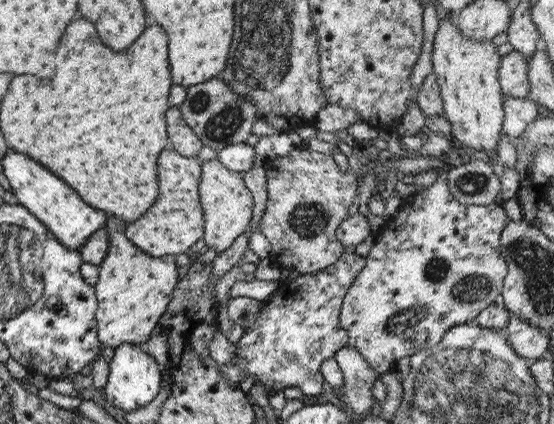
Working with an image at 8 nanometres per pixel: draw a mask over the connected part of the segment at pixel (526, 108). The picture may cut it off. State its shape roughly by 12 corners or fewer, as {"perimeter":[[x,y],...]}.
{"perimeter":[[503,95],[504,135],[511,140],[536,119],[536,103]]}

